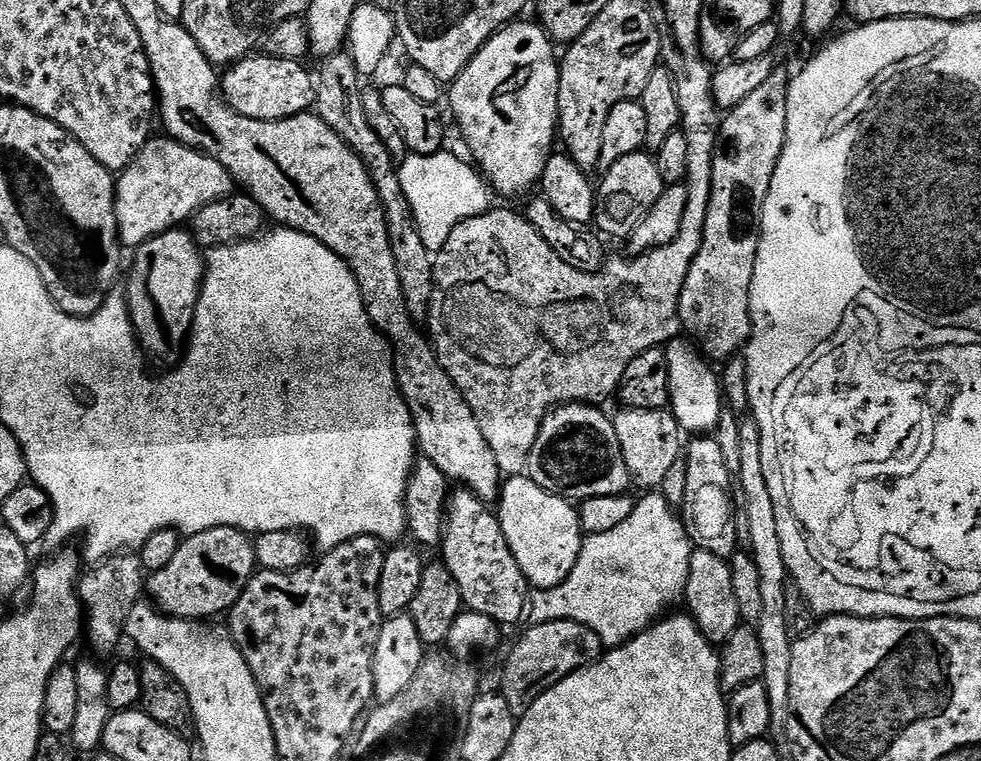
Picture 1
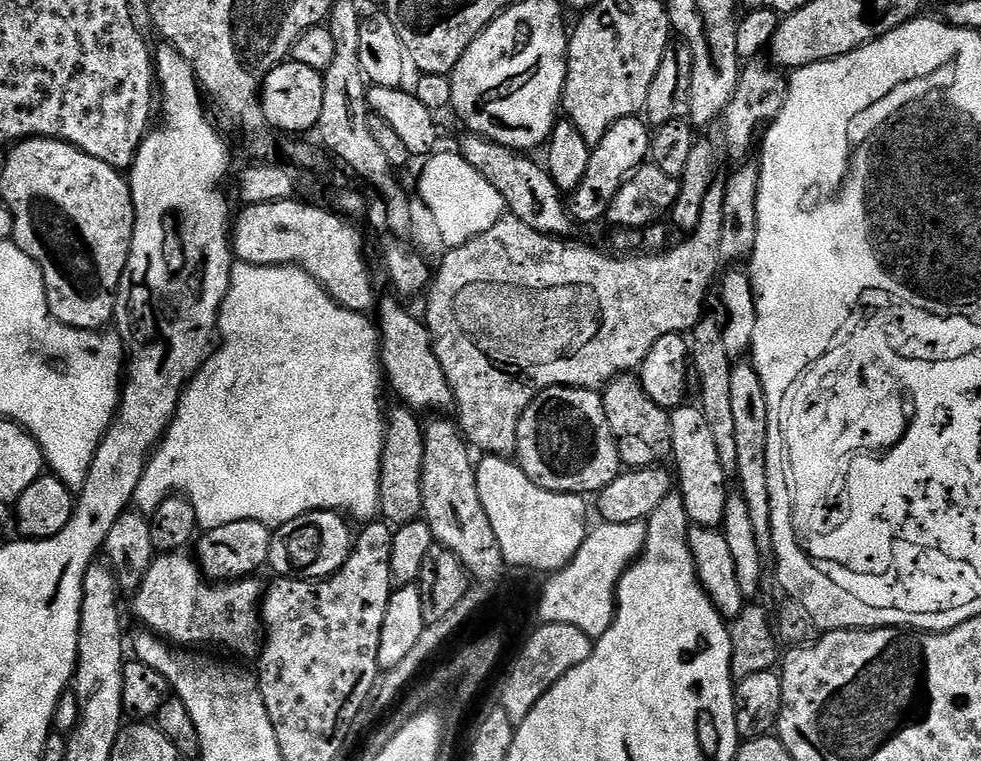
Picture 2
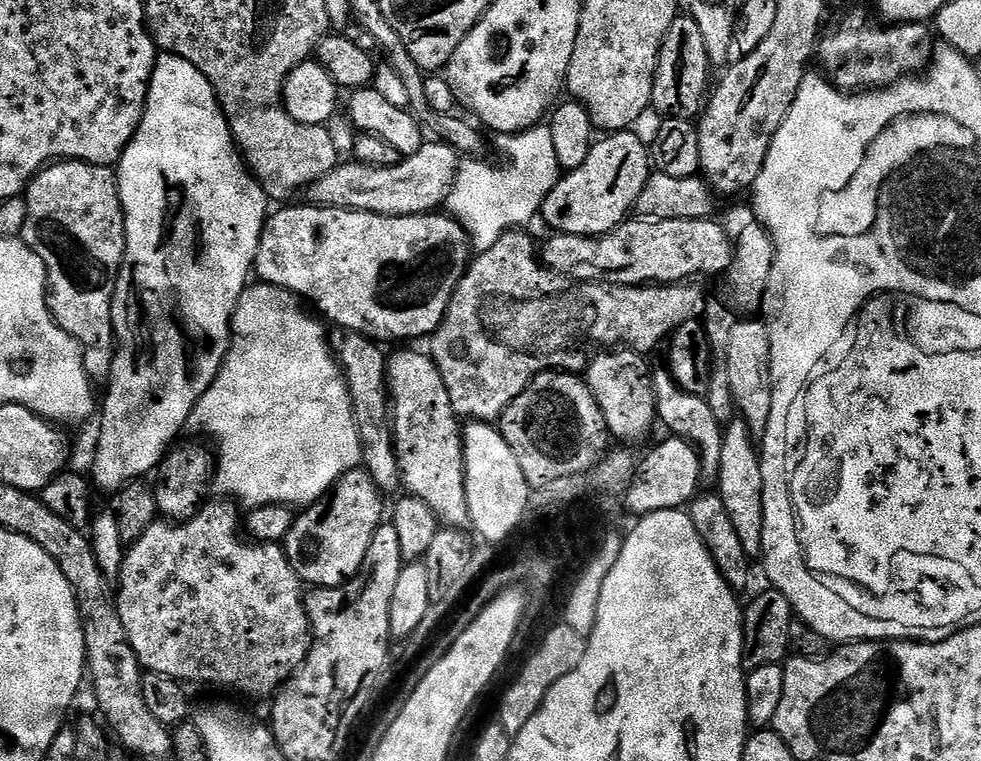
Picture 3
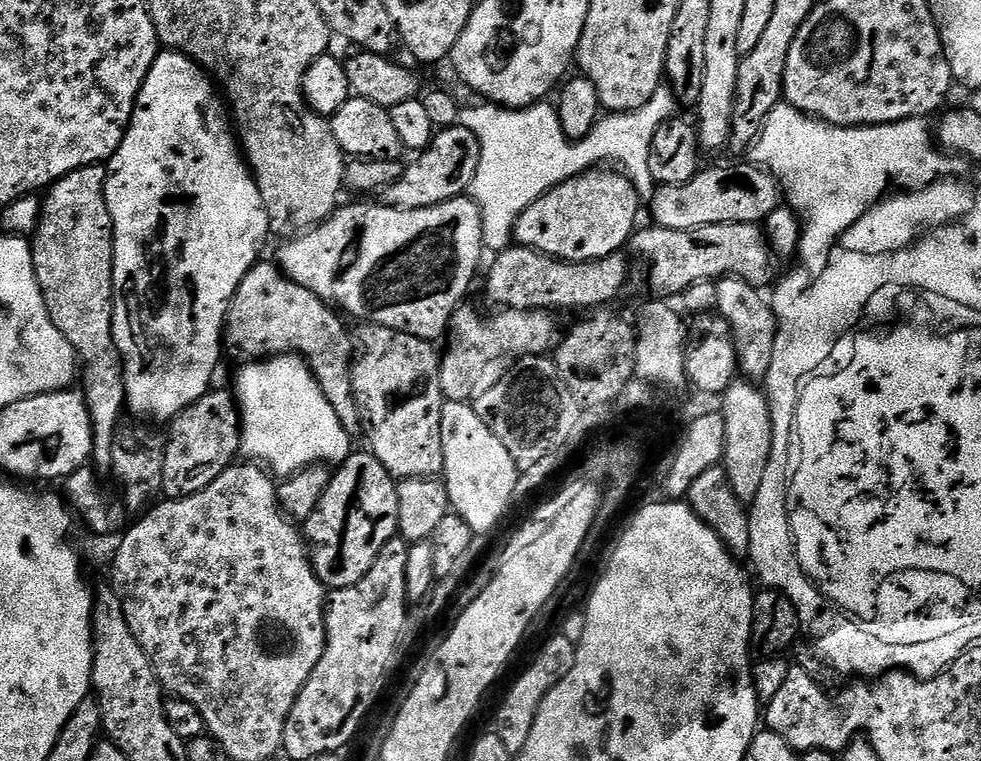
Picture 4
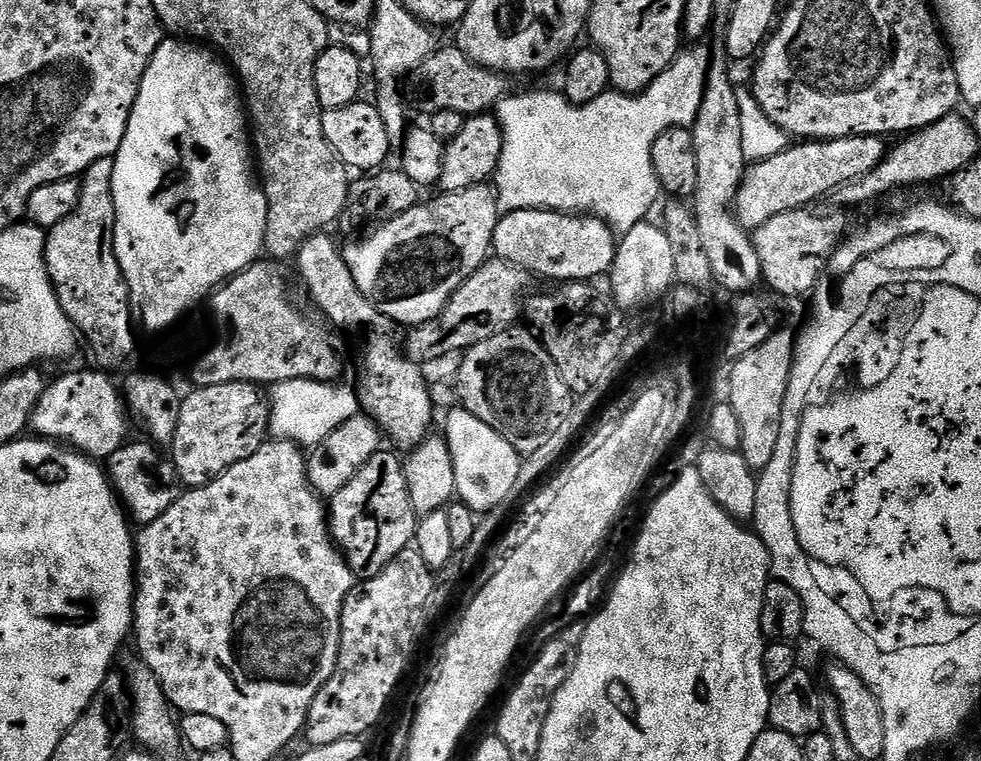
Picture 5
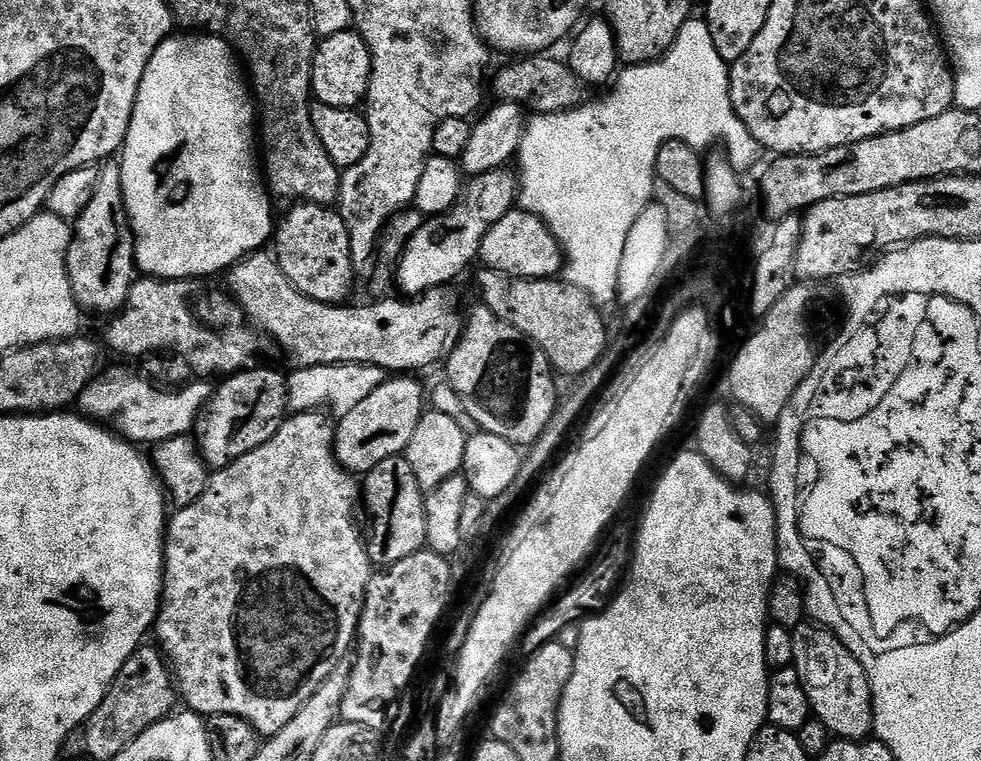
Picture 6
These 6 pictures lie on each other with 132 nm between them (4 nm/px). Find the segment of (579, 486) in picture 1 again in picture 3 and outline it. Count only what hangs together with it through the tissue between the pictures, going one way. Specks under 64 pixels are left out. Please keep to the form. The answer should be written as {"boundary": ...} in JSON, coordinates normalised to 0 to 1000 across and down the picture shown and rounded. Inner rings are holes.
{"boundary":[[[549,489],[536,512],[516,534],[508,561],[520,591],[524,591],[524,602],[528,602],[536,633],[543,643],[563,636],[569,628],[600,622],[621,593],[618,549],[599,511],[599,501],[581,489]]]}

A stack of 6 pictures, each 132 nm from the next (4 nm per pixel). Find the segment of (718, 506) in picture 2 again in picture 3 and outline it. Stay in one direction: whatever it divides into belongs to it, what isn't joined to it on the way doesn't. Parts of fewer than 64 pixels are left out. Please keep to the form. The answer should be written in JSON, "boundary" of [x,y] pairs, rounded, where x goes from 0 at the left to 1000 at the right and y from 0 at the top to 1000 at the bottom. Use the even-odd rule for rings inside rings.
{"boundary":[[[680,486],[666,488],[665,506],[669,519],[669,544],[674,558],[678,557],[684,572],[703,581],[714,597],[714,629],[719,637],[726,639],[733,632],[736,612],[736,581],[738,562],[721,531],[719,522],[708,520],[695,512],[687,502],[685,490]]]}

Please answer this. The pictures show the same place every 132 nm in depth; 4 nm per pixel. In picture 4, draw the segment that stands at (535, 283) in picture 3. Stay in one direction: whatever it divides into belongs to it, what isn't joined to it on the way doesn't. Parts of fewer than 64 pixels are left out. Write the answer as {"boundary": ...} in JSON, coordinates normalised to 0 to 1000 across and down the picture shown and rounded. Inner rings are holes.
{"boundary":[[[470,402],[465,406],[461,415],[461,422],[457,426],[455,448],[457,459],[454,456],[449,474],[449,495],[451,497],[451,512],[454,527],[471,526],[480,527],[489,519],[498,505],[503,503],[504,493],[502,488],[506,484],[506,472],[513,463],[523,463],[523,469],[533,470],[536,468],[552,468],[562,464],[565,457],[567,442],[567,420],[562,409],[559,407],[528,407],[527,405],[515,405],[506,407],[503,415],[492,415],[485,405]]]}

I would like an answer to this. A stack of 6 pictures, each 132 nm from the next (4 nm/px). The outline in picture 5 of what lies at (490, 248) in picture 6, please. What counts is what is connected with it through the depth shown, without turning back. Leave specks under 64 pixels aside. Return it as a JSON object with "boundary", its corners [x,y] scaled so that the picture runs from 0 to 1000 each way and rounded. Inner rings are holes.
{"boundary":[[[533,273],[511,283],[504,302],[502,331],[543,364],[556,363],[566,371],[603,371],[609,367],[607,363],[615,364],[624,356],[629,322],[629,306],[602,283]]]}

